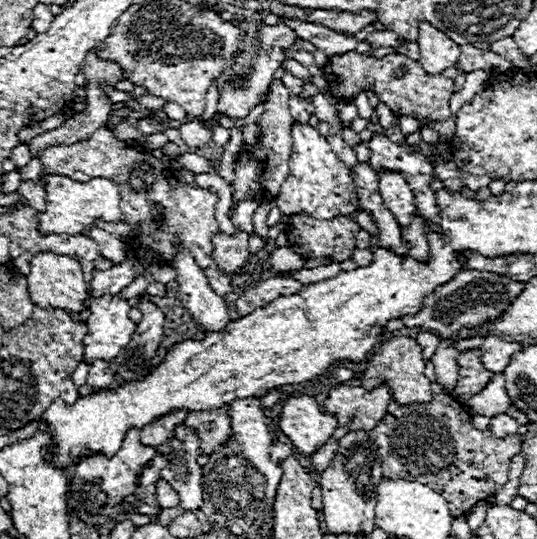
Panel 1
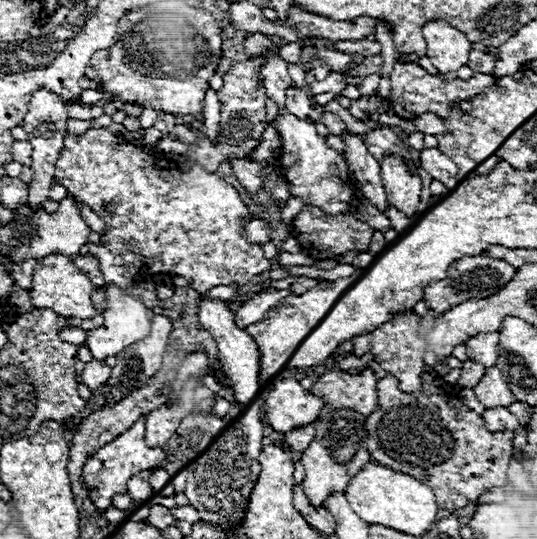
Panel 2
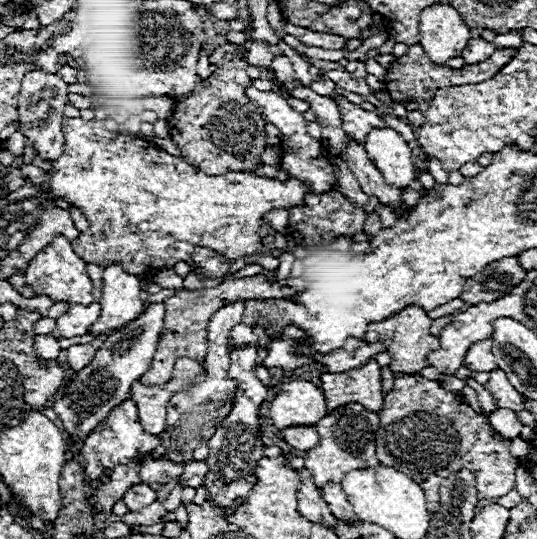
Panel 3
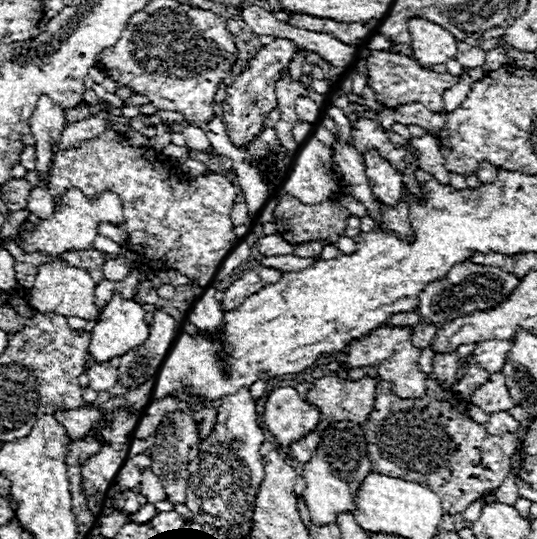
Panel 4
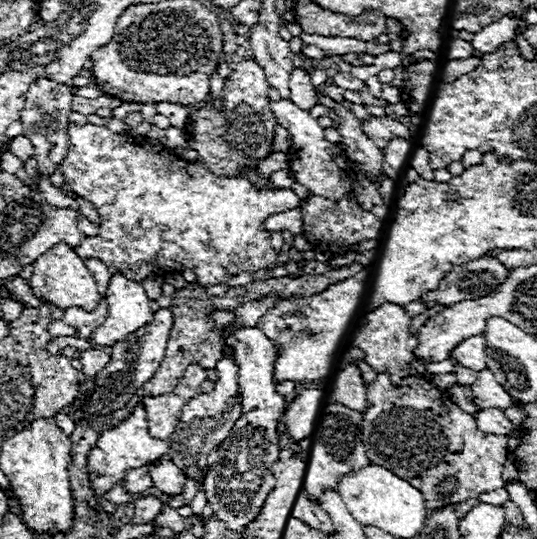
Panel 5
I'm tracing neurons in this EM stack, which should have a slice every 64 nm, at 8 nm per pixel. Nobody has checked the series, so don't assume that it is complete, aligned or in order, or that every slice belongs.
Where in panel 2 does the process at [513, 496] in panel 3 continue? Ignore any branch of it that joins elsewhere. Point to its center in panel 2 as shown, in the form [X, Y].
[492, 496]

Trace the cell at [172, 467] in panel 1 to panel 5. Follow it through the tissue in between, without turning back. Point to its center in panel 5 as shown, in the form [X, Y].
[205, 422]

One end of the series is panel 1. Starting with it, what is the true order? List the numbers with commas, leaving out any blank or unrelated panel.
1, 4, 2, 5, 3

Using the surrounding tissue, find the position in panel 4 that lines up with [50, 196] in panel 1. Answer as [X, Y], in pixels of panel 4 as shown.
[60, 208]

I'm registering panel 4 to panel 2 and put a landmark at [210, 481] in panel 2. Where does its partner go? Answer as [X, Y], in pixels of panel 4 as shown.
[209, 485]

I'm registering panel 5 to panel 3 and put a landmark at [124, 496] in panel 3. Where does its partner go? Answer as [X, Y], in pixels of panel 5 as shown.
[134, 499]

